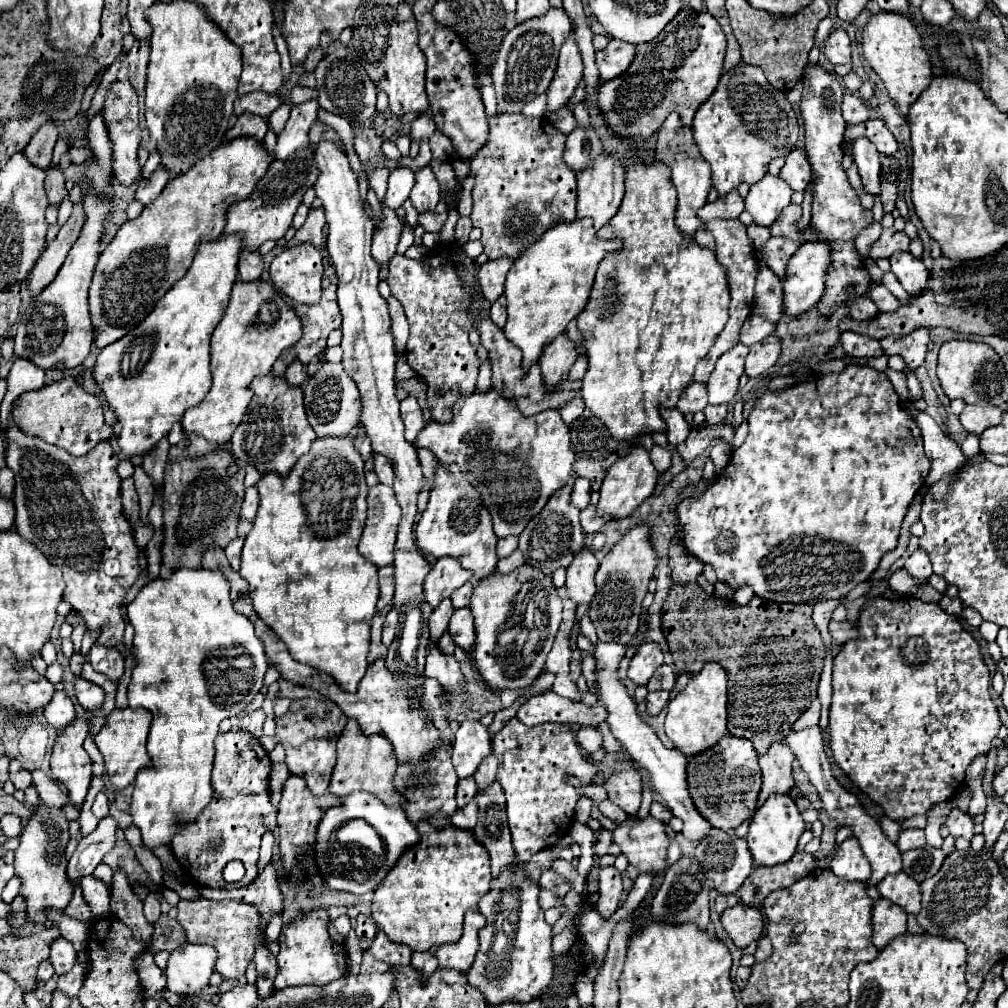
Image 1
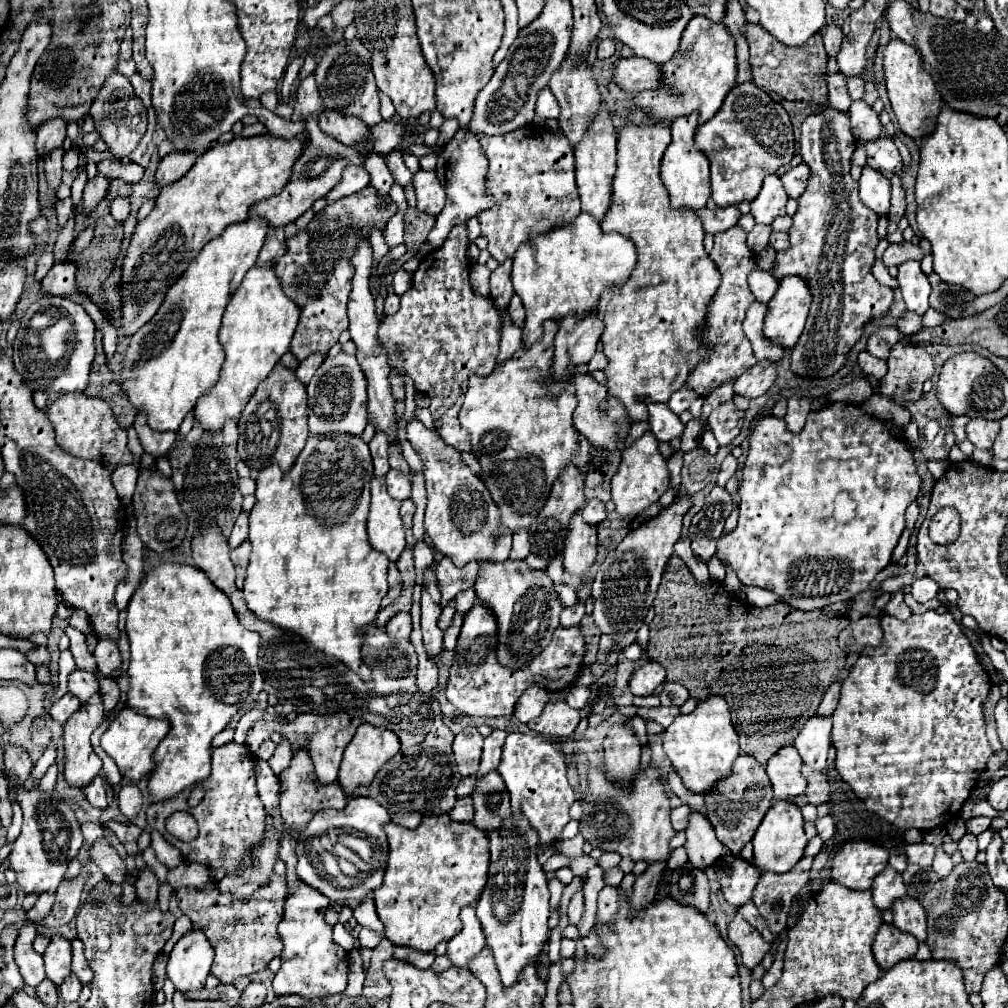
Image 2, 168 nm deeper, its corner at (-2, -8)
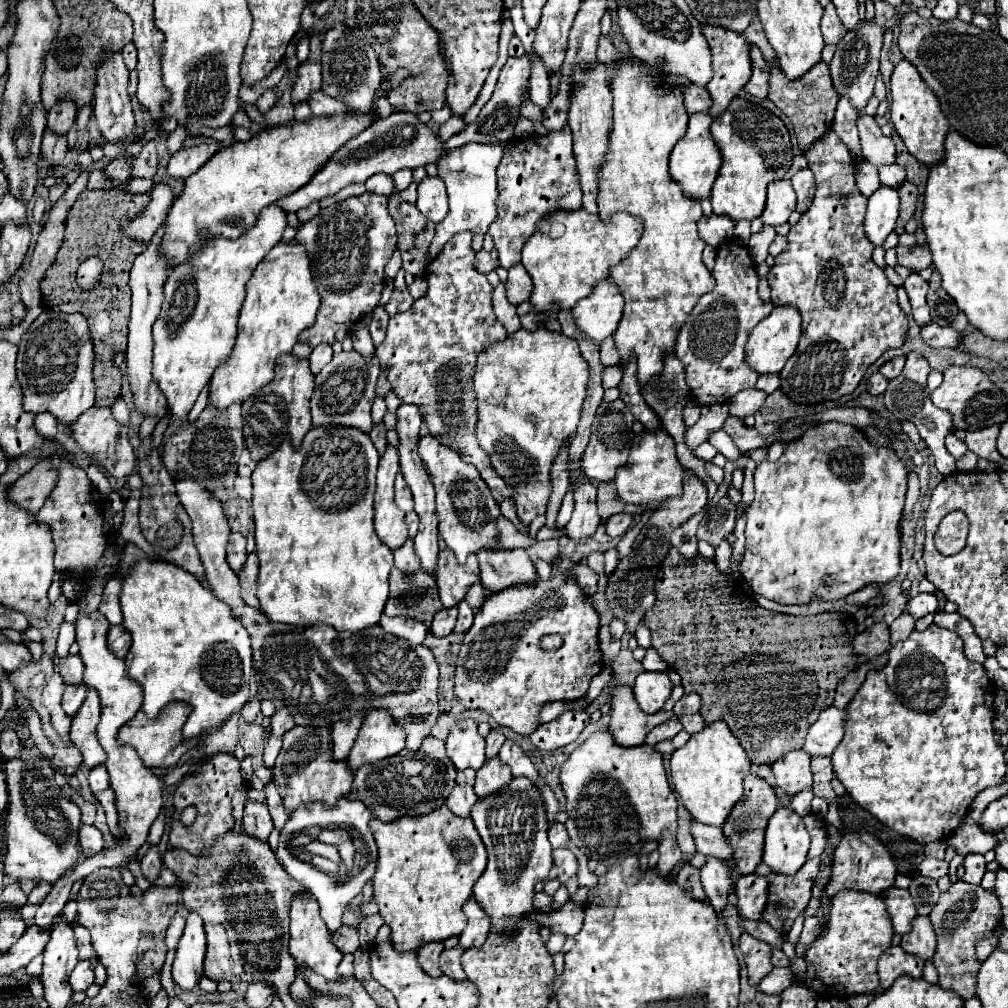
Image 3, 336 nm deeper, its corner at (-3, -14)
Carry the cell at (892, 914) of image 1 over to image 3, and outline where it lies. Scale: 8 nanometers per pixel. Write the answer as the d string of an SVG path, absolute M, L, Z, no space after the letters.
M890 946L888 952L884 952L884 956L880 956L878 960L880 986L884 990L890 988L892 982L902 974L920 978L922 968L924 968L924 960L920 960L918 956L908 956L908 952L904 952L900 946Z

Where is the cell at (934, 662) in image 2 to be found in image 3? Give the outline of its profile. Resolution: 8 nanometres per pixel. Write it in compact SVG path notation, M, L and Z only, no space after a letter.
M930 624L924 632L912 632L904 642L892 646L888 650L888 664L882 670L872 670L868 672L862 688L858 688L856 696L850 700L850 704L846 706L846 722L844 722L844 738L842 742L836 746L834 754L832 754L832 764L834 764L834 774L838 776L838 780L844 784L846 792L854 798L854 802L858 802L862 808L866 808L872 816L876 816L884 826L892 828L894 832L908 836L920 844L928 844L928 842L936 842L936 840L946 840L952 830L960 824L960 820L966 816L970 802L974 800L974 796L988 788L988 786L996 786L1002 782L1004 772L1006 772L1006 762L1004 762L1004 752L1000 748L1000 744L994 740L994 730L992 730L992 720L994 720L994 690L992 684L986 676L986 670L982 664L970 662L964 656L964 648L962 648L962 638L956 632L944 630L936 624Z

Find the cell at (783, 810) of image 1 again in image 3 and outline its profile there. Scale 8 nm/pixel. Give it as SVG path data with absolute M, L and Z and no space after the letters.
M778 808L768 820L762 862L776 874L792 876L806 862L810 836L802 818L790 808Z

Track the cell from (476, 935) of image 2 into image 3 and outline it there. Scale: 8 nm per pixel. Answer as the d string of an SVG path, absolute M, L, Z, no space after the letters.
M470 898L464 904L464 914L468 916L468 926L466 930L460 934L460 942L458 946L462 946L464 950L468 948L480 948L490 932L490 920L484 914L484 910L478 906L478 902L474 898Z

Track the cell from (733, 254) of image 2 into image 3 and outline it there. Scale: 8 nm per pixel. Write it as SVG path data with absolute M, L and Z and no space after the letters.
M726 242L718 248L716 266L712 270L716 288L700 298L692 314L684 322L676 342L676 356L684 364L686 384L694 398L704 404L724 404L736 392L756 384L756 370L746 362L746 340L752 328L772 312L772 304L764 304L758 296L756 266L746 246Z

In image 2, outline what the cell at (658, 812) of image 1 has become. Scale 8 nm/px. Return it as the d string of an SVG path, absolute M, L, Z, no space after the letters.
M683 804L683 806L679 806L679 808L675 808L675 810L671 812L671 824L673 824L673 828L675 828L677 832L685 832L685 830L687 830L689 814L691 814L691 810L689 810L687 804Z

